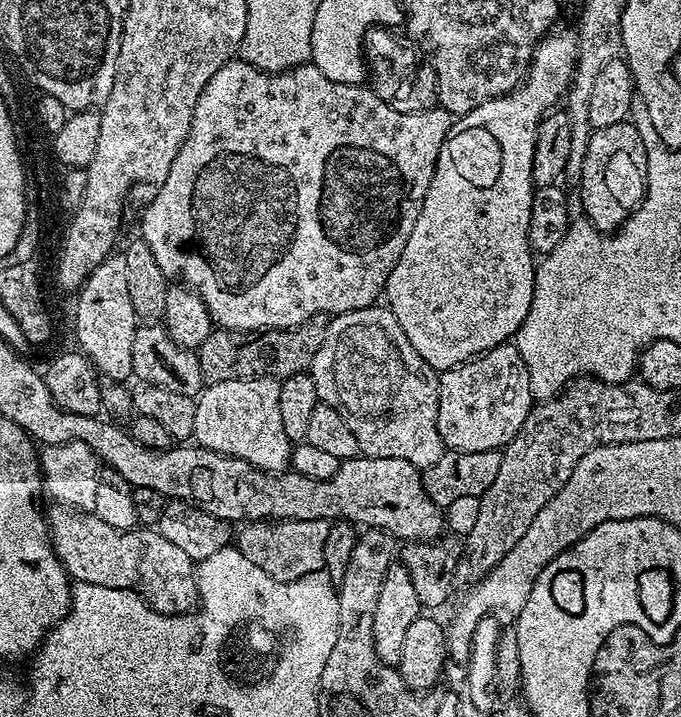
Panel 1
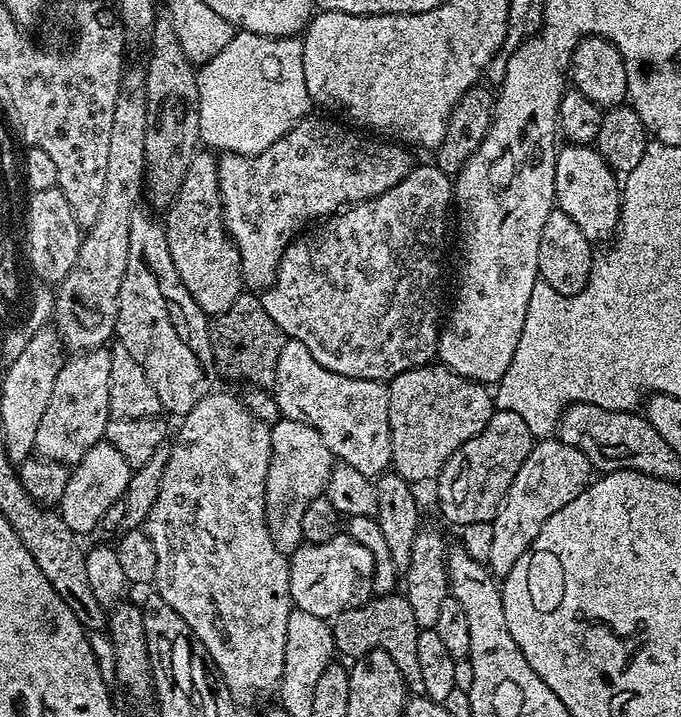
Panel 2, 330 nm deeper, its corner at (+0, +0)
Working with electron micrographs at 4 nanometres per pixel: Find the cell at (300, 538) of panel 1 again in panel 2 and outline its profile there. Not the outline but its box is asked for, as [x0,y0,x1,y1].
[288,534,373,621]

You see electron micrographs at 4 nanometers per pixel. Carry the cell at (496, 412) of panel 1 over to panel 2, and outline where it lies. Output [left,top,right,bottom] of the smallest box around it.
[388,366,494,482]

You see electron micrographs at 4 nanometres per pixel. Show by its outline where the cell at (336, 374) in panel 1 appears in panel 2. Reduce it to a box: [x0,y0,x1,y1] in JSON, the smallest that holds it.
[274,339,392,477]

